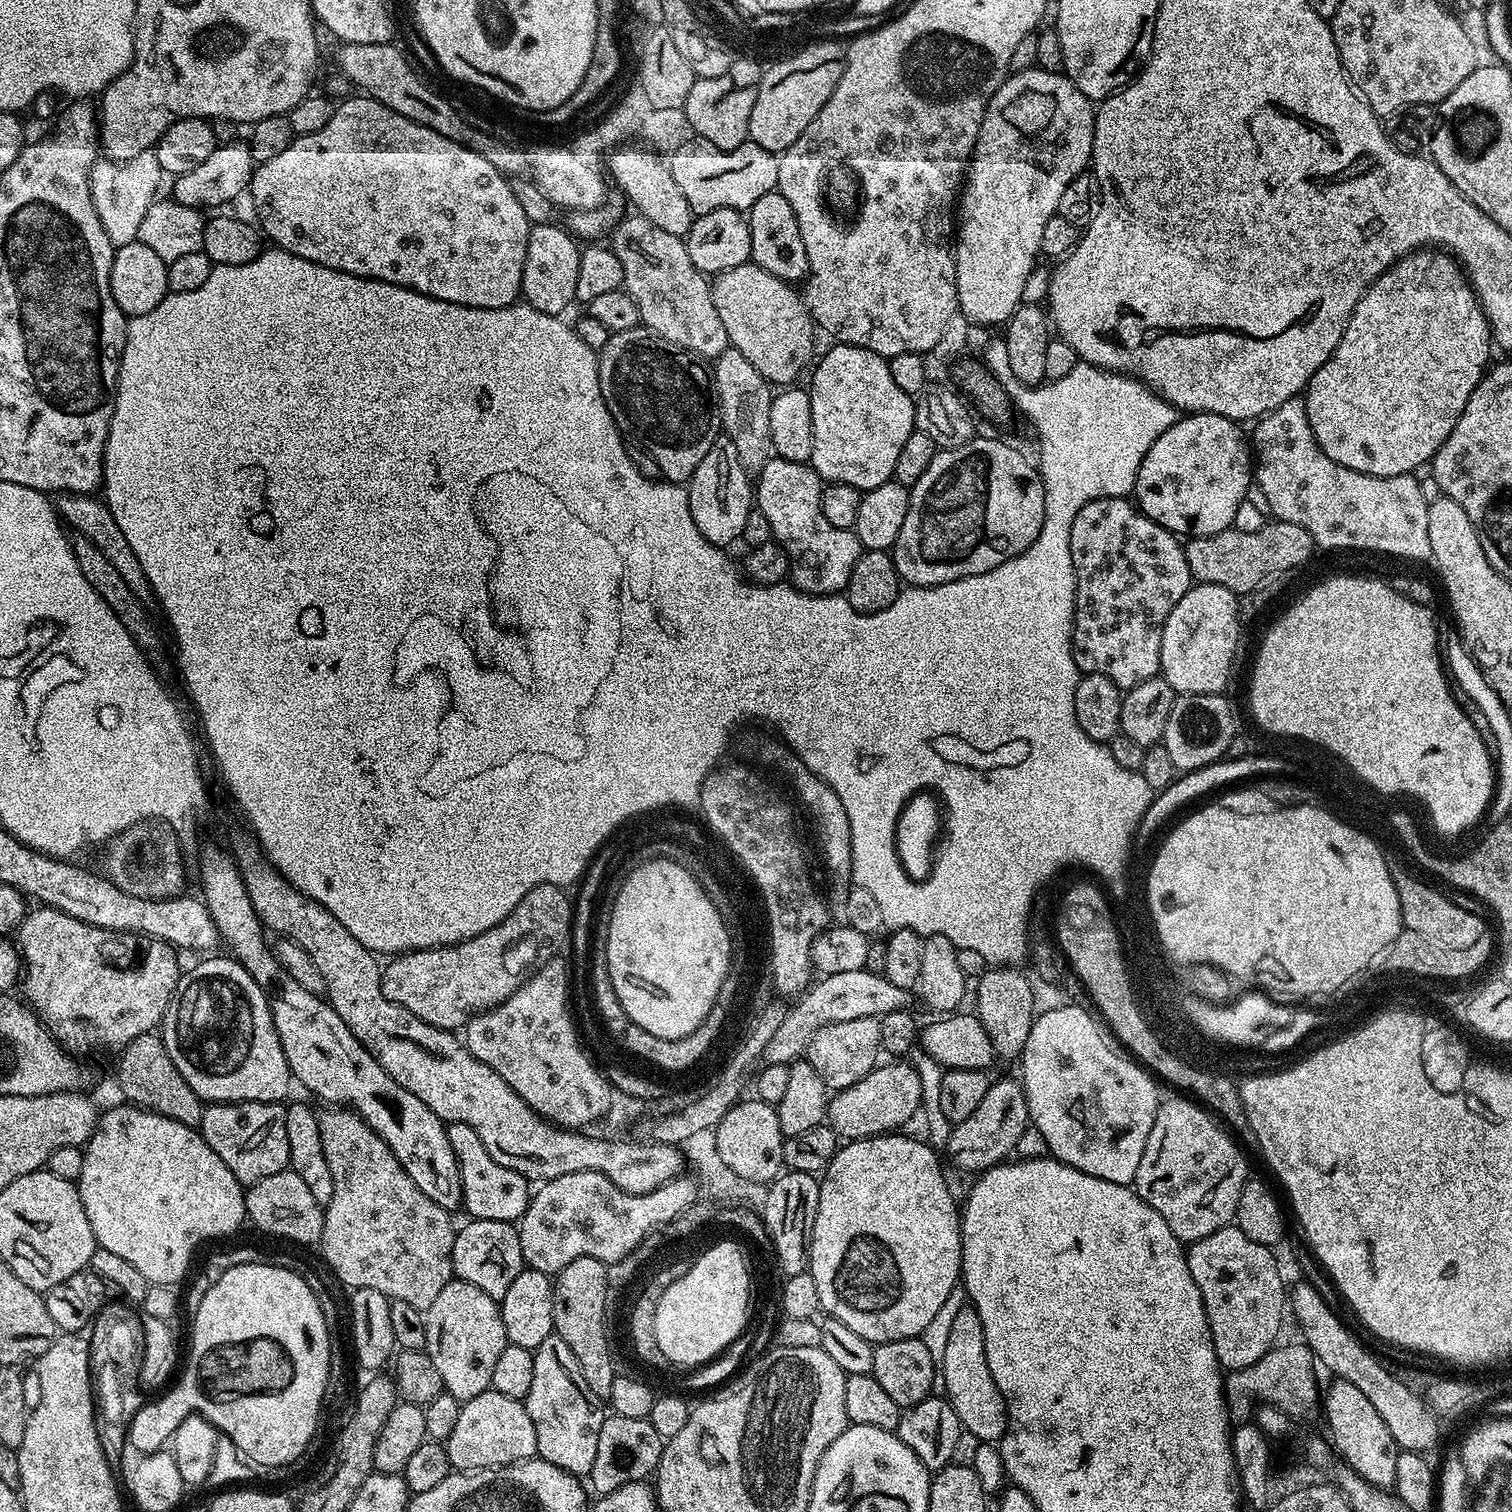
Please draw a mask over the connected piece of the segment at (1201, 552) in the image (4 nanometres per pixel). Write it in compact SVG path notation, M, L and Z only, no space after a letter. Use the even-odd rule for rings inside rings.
M1285 520L1266 522L1262 530L1254 530L1254 534L1230 527L1218 534L1193 536L1184 544L1186 562L1195 583L1226 586L1226 590L1237 594L1262 587L1274 574L1302 567L1312 552L1314 545L1310 534L1302 530L1302 526L1294 526Z

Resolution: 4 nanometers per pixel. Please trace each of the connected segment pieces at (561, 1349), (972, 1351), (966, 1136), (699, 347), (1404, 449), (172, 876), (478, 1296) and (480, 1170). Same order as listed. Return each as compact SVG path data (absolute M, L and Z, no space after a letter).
M551 1335L532 1353L534 1358L534 1383L530 1385L530 1394L524 1396L524 1409L530 1414L530 1422L534 1422L536 1435L536 1456L550 1462L571 1476L591 1477L594 1458L598 1454L598 1434L602 1430L602 1422L606 1415L605 1405L586 1386L586 1378L582 1378L582 1366L578 1366L578 1358L574 1358L574 1350L562 1342L558 1335Z
M962 1307L954 1317L938 1376L942 1384L944 1380L943 1395L951 1404L954 1414L958 1414L961 1429L974 1434L982 1442L999 1442L1008 1429L1008 1411L990 1374L990 1362L986 1362L986 1334L982 1334L982 1318L978 1318L975 1308Z
M993 1079L988 1085L982 1103L960 1124L951 1125L948 1136L948 1156L956 1168L964 1172L979 1174L986 1168L1003 1164L1015 1153L1018 1138L1028 1128L1028 1103L1023 1083L1016 1080Z
M639 214L625 217L610 234L609 247L622 265L624 290L638 306L641 323L666 338L671 344L678 345L697 357L709 360L720 356L730 345L722 318L714 307L709 279L700 272L690 259L687 243L666 230L659 229L649 219Z
M1417 250L1417 251L1415 251L1415 252L1413 252L1413 253L1412 253L1412 255L1411 255L1411 256L1405 256L1405 257L1404 257L1404 259L1403 259L1403 260L1397 260L1397 261L1396 261L1396 263L1395 263L1395 264L1393 264L1393 265L1392 265L1392 267L1391 267L1391 268L1389 268L1389 269L1388 269L1388 271L1386 271L1386 272L1383 272L1383 273L1382 273L1382 275L1380 275L1380 276L1379 276L1379 277L1378 277L1378 279L1376 279L1376 280L1374 280L1374 281L1372 281L1372 283L1371 283L1371 284L1369 284L1369 285L1368 285L1368 287L1367 287L1367 288L1365 288L1365 290L1364 290L1364 292L1363 292L1363 293L1362 293L1362 295L1360 295L1360 301L1359 301L1359 302L1357 302L1357 303L1356 303L1356 305L1355 305L1355 306L1354 306L1354 307L1353 307L1353 308L1352 308L1352 315L1351 315L1351 316L1349 316L1349 317L1348 317L1348 325L1347 325L1347 326L1346 326L1346 327L1345 327L1345 328L1344 328L1344 333L1343 333L1343 334L1342 334L1342 338L1341 338L1341 339L1340 339L1340 341L1339 341L1339 342L1338 342L1338 346L1337 346L1337 347L1336 347L1336 349L1335 349L1335 350L1334 350L1334 354L1333 354L1333 355L1332 355L1332 356L1331 356L1331 357L1330 357L1330 359L1329 359L1329 360L1327 360L1327 362L1325 362L1325 363L1324 363L1324 364L1323 364L1323 366L1322 366L1322 367L1321 367L1321 368L1320 368L1320 369L1318 369L1318 371L1317 371L1317 372L1315 372L1315 373L1314 373L1314 374L1313 374L1313 375L1312 375L1312 379L1311 379L1311 380L1309 380L1309 381L1308 381L1308 386L1307 386L1307 389L1306 389L1306 395L1305 395L1305 396L1304 396L1304 397L1303 397L1303 402L1304 402L1304 405L1305 405L1305 406L1306 406L1306 410L1307 410L1307 411L1308 411L1308 417L1309 417L1309 418L1310 418L1310 426L1311 426L1311 427L1312 427L1312 429L1313 429L1313 430L1314 430L1314 438L1315 438L1315 439L1316 439L1316 441L1317 441L1317 442L1318 442L1318 446L1319 446L1319 447L1320 447L1320 449L1322 449L1322 451L1324 451L1324 452L1325 452L1325 453L1326 453L1326 455L1328 455L1328 456L1329 456L1329 457L1330 457L1330 458L1334 458L1334 462L1338 462L1338 463L1339 463L1339 464L1341 464L1341 465L1342 465L1342 466L1346 466L1346 467L1347 467L1347 468L1349 468L1349 469L1350 469L1350 470L1358 470L1358 471L1359 471L1359 472L1361 472L1361 473L1362 473L1362 474L1370 474L1370 475L1371 475L1371 476L1406 476L1406 475L1409 475L1409 474L1412 474L1412 473L1415 473L1415 472L1416 472L1416 471L1417 471L1417 470L1416 470L1416 469L1415 469L1415 468L1420 468L1420 467L1422 467L1422 466L1423 466L1423 464L1424 464L1424 467L1425 467L1425 465L1427 465L1427 464L1428 464L1428 463L1429 463L1429 461L1431 461L1431 459L1432 459L1432 457L1433 457L1433 456L1435 456L1435 455L1436 455L1436 451L1438 451L1438 449L1440 449L1440 447L1441 447L1441 446L1442 446L1442 442L1446 442L1446 438L1450 438L1450 434L1451 434L1451 433L1452 433L1452 431L1453 431L1453 430L1454 430L1454 426L1455 426L1455 425L1456 425L1456 423L1457 423L1457 422L1458 422L1458 418L1459 418L1459 417L1460 417L1460 416L1461 416L1461 414L1463 414L1463 413L1464 413L1464 411L1465 411L1465 410L1466 410L1466 402L1470 402L1470 394L1474 394L1474 390L1475 390L1475 389L1476 389L1476 387L1477 387L1477 386L1478 386L1478 382L1479 382L1479 381L1480 381L1480 380L1481 380L1481 378L1483 378L1483 376L1484 376L1484 374L1485 374L1485 371L1486 371L1486 369L1487 369L1487 368L1488 368L1488 367L1489 367L1489 364L1490 364L1490 359L1489 359L1489 360L1488 360L1488 355L1490 355L1490 354L1491 354L1491 352L1492 352L1492 348L1493 348L1493 352L1494 352L1494 341L1493 341L1493 339L1492 339L1492 328L1491 328L1491 327L1490 327L1490 326L1489 326L1489 325L1488 325L1488 319L1487 319L1487 318L1486 318L1486 314L1485 314L1485 313L1484 313L1484 311L1483 311L1483 310L1482 310L1482 306L1481 306L1481 305L1480 305L1480 301L1479 301L1479 300L1477 300L1477 298L1476 298L1476 291L1474 291L1474 289L1472 289L1472 286L1471 286L1471 284L1469 284L1469 283L1468 283L1468 278L1467 278L1467 275L1466 275L1466 273L1465 273L1465 271L1464 271L1464 269L1463 269L1463 267L1461 267L1461 265L1460 265L1460 264L1459 264L1459 263L1457 263L1457 261L1456 261L1456 260L1455 260L1455 259L1453 259L1453 257L1452 257L1452 256L1451 256L1451 255L1449 255L1449 253L1448 253L1448 252L1447 252L1447 251L1444 251L1444 250Z
M145 822L127 828L107 845L103 871L107 879L126 890L126 894L147 900L171 900L185 891L184 852L180 849L180 840L177 832L163 822Z
M452 1279L446 1286L442 1286L442 1294L434 1298L434 1306L426 1309L426 1349L428 1357L438 1366L438 1374L442 1374L444 1391L451 1394L455 1400L465 1401L478 1394L489 1391L494 1378L494 1366L508 1342L506 1326L502 1326L500 1305L490 1294L478 1290L478 1286L470 1286L465 1280Z
M448 1124L447 1129L450 1146L454 1146L454 1154L458 1158L458 1166L460 1167L462 1190L464 1191L463 1211L468 1211L467 1215L473 1220L519 1221L530 1199L530 1182L528 1179L506 1166L498 1166L498 1162L494 1162L494 1158L490 1158L486 1146L482 1146L482 1138L478 1138L478 1134L474 1134L474 1130L470 1126L465 1124Z

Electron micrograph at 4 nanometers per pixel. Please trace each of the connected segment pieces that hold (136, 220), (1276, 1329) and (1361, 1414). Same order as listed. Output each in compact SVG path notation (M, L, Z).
M149 150L132 159L115 161L107 158L97 159L91 170L91 196L99 221L106 230L113 247L128 245L136 240L138 229L146 210L157 197L158 184L164 173L158 166L155 151Z
M1229 1226L1206 1234L1206 1238L1193 1240L1187 1245L1186 1255L1190 1274L1198 1282L1198 1294L1202 1294L1202 1306L1210 1326L1216 1357L1221 1369L1239 1370L1258 1362L1277 1343L1276 1335L1280 1332L1280 1323L1286 1320L1286 1284L1280 1277L1280 1268L1276 1265L1276 1256L1271 1247L1246 1238L1242 1230Z
M1339 1378L1331 1381L1328 1392L1322 1396L1322 1412L1328 1419L1330 1443L1338 1453L1339 1459L1354 1469L1368 1484L1385 1490L1392 1488L1394 1482L1394 1462L1397 1449L1392 1443L1390 1430L1386 1430L1386 1422L1382 1422L1382 1414L1374 1410L1374 1405L1366 1399L1366 1394L1354 1386L1354 1382L1346 1382Z

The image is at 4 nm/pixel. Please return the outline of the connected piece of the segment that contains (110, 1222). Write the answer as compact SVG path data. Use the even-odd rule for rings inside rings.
M123 1107L112 1108L105 1116L103 1113L99 1117L95 1132L88 1139L88 1143L83 1145L82 1174L78 1181L82 1206L86 1210L86 1218L90 1218L92 1233L96 1235L96 1243L99 1247L119 1254L122 1258L126 1258L126 1262L138 1266L138 1270L142 1270L142 1274L147 1278L149 1284L179 1285L180 1279L187 1274L188 1267L192 1264L192 1251L203 1240L212 1240L215 1236L228 1236L231 1232L239 1230L240 1223L245 1223L245 1189L238 1182L238 1178L234 1178L234 1174L230 1174L226 1162L222 1162L222 1158L218 1158L218 1154L214 1154L214 1150L210 1150L210 1146L197 1129L186 1126L182 1122L174 1122L174 1118L166 1118L157 1112L149 1112L146 1108Z

